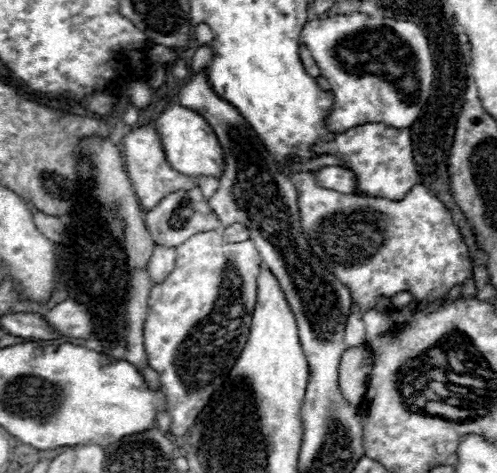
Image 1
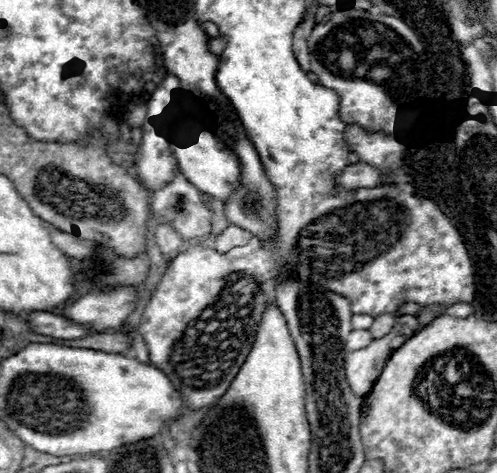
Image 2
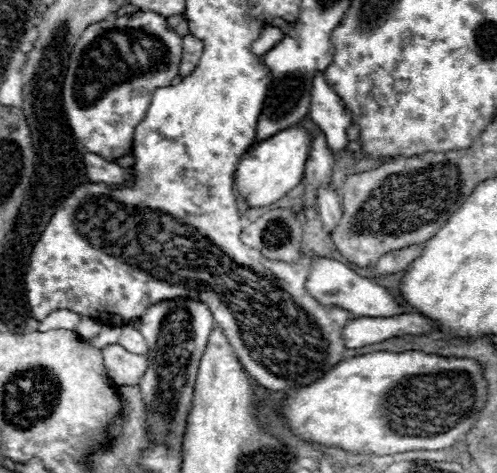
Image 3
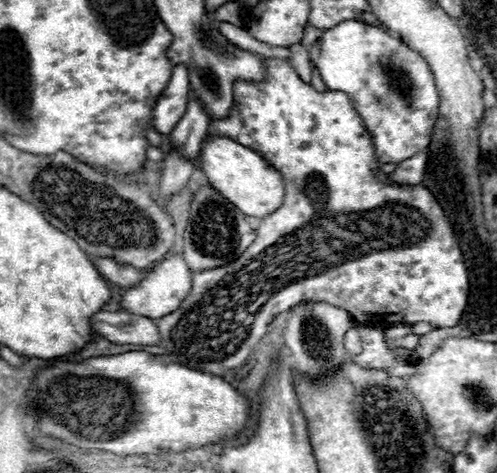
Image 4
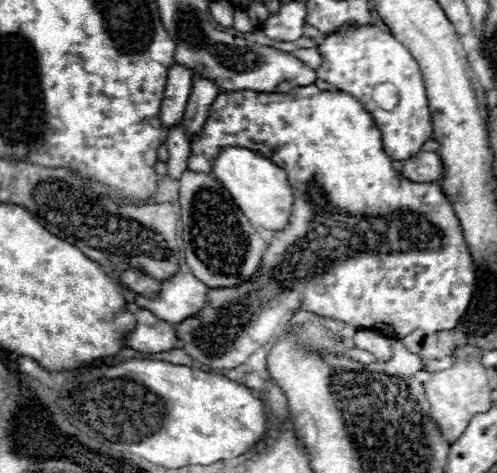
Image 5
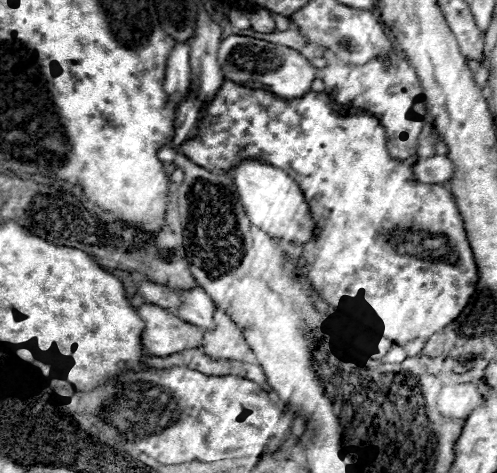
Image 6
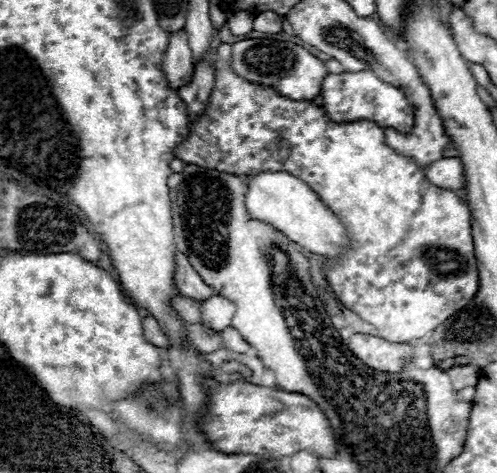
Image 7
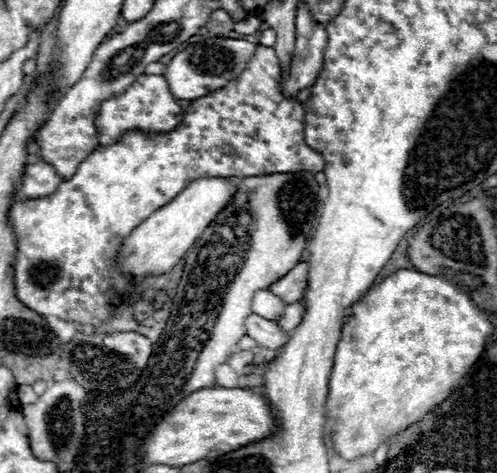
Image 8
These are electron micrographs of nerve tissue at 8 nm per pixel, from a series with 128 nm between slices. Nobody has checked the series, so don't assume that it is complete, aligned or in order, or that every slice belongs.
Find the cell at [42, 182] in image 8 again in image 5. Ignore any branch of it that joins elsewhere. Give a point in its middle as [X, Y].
[424, 167]

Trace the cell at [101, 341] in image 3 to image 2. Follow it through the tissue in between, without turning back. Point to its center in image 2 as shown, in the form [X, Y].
[384, 324]

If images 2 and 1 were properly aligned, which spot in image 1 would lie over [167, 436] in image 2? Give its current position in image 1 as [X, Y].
[168, 438]

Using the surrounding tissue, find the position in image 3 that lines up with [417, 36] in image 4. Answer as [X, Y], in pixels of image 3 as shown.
[80, 30]

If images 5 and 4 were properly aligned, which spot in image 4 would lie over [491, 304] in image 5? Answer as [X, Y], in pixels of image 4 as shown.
[488, 306]

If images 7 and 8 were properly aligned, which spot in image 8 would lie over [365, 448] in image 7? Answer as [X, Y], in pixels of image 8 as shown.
[133, 451]

